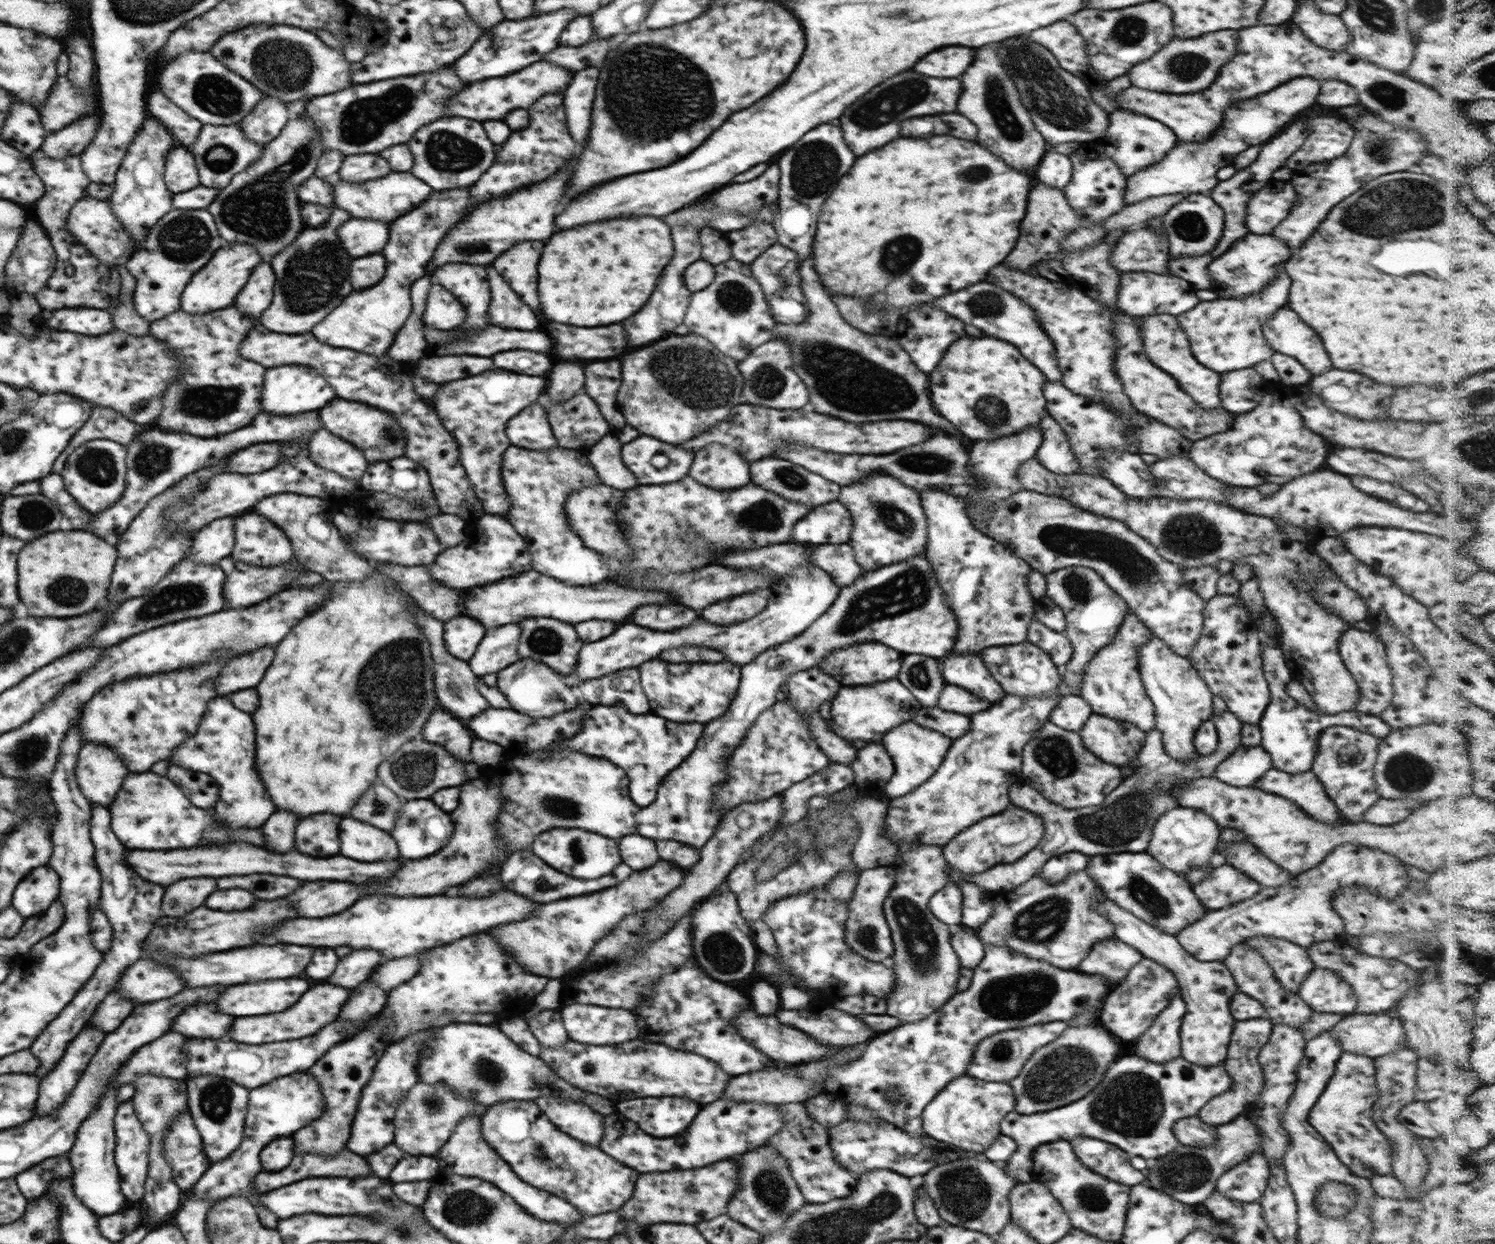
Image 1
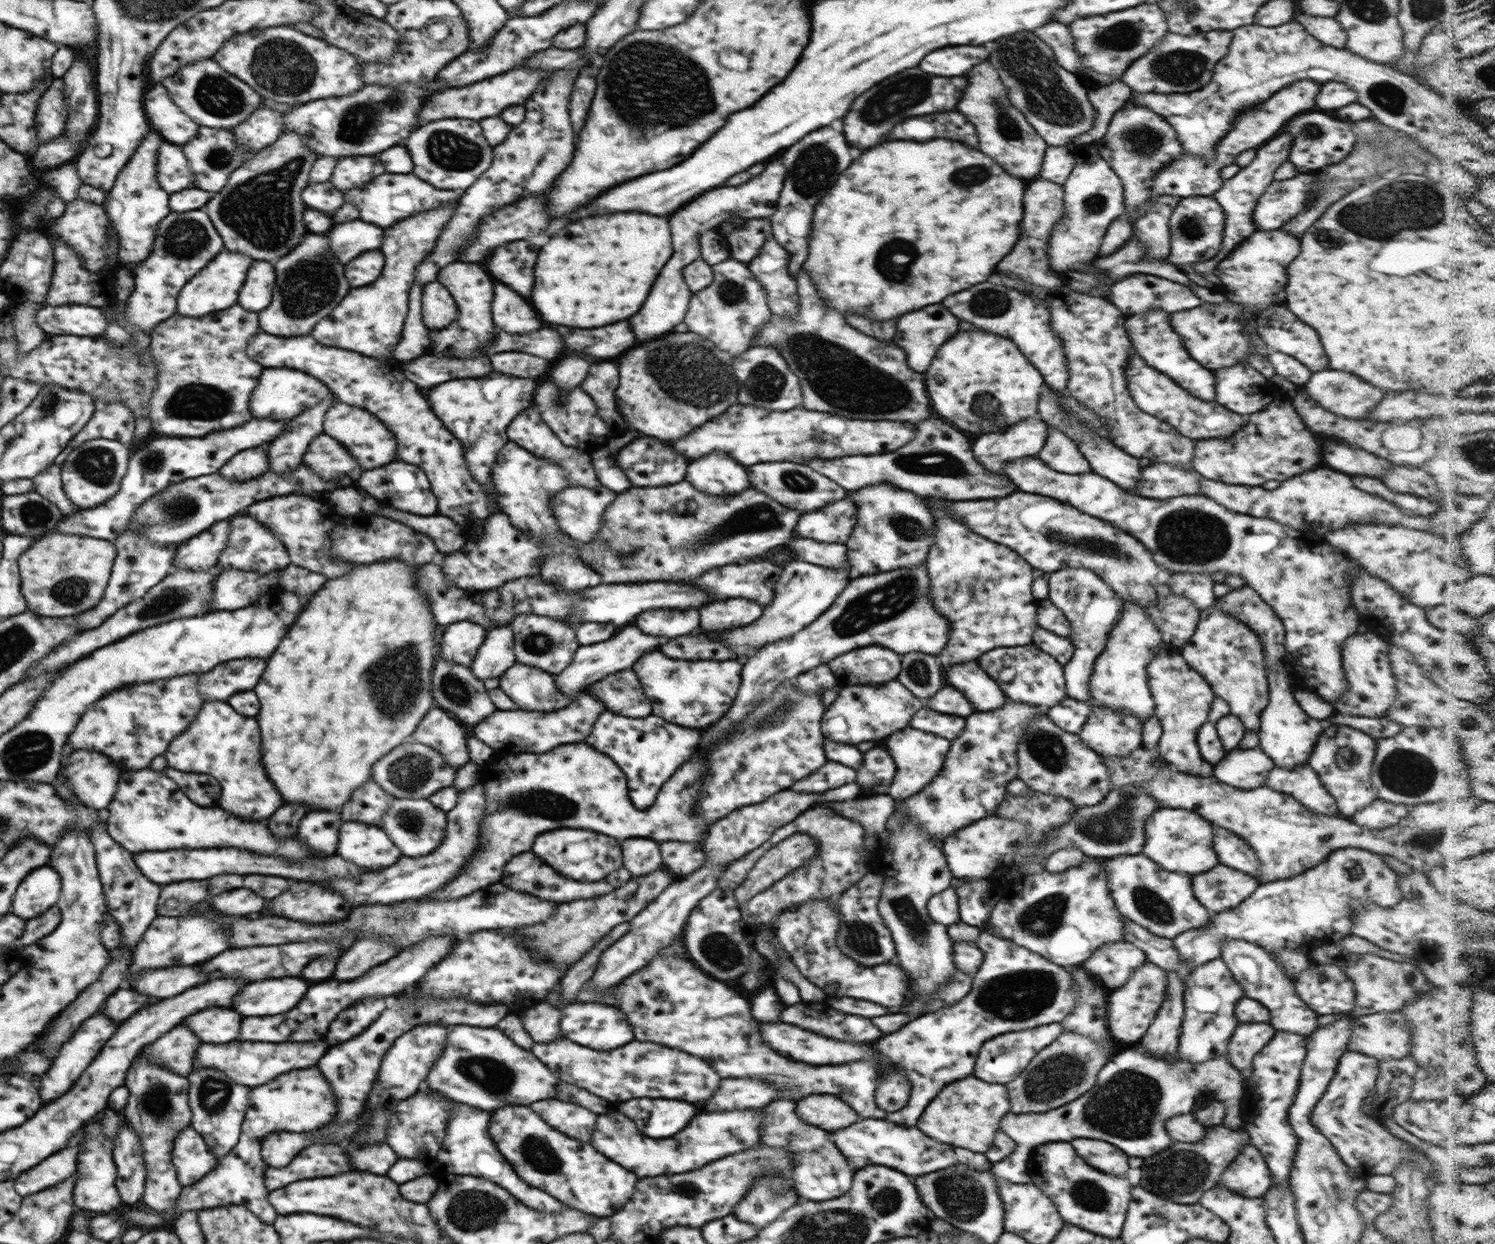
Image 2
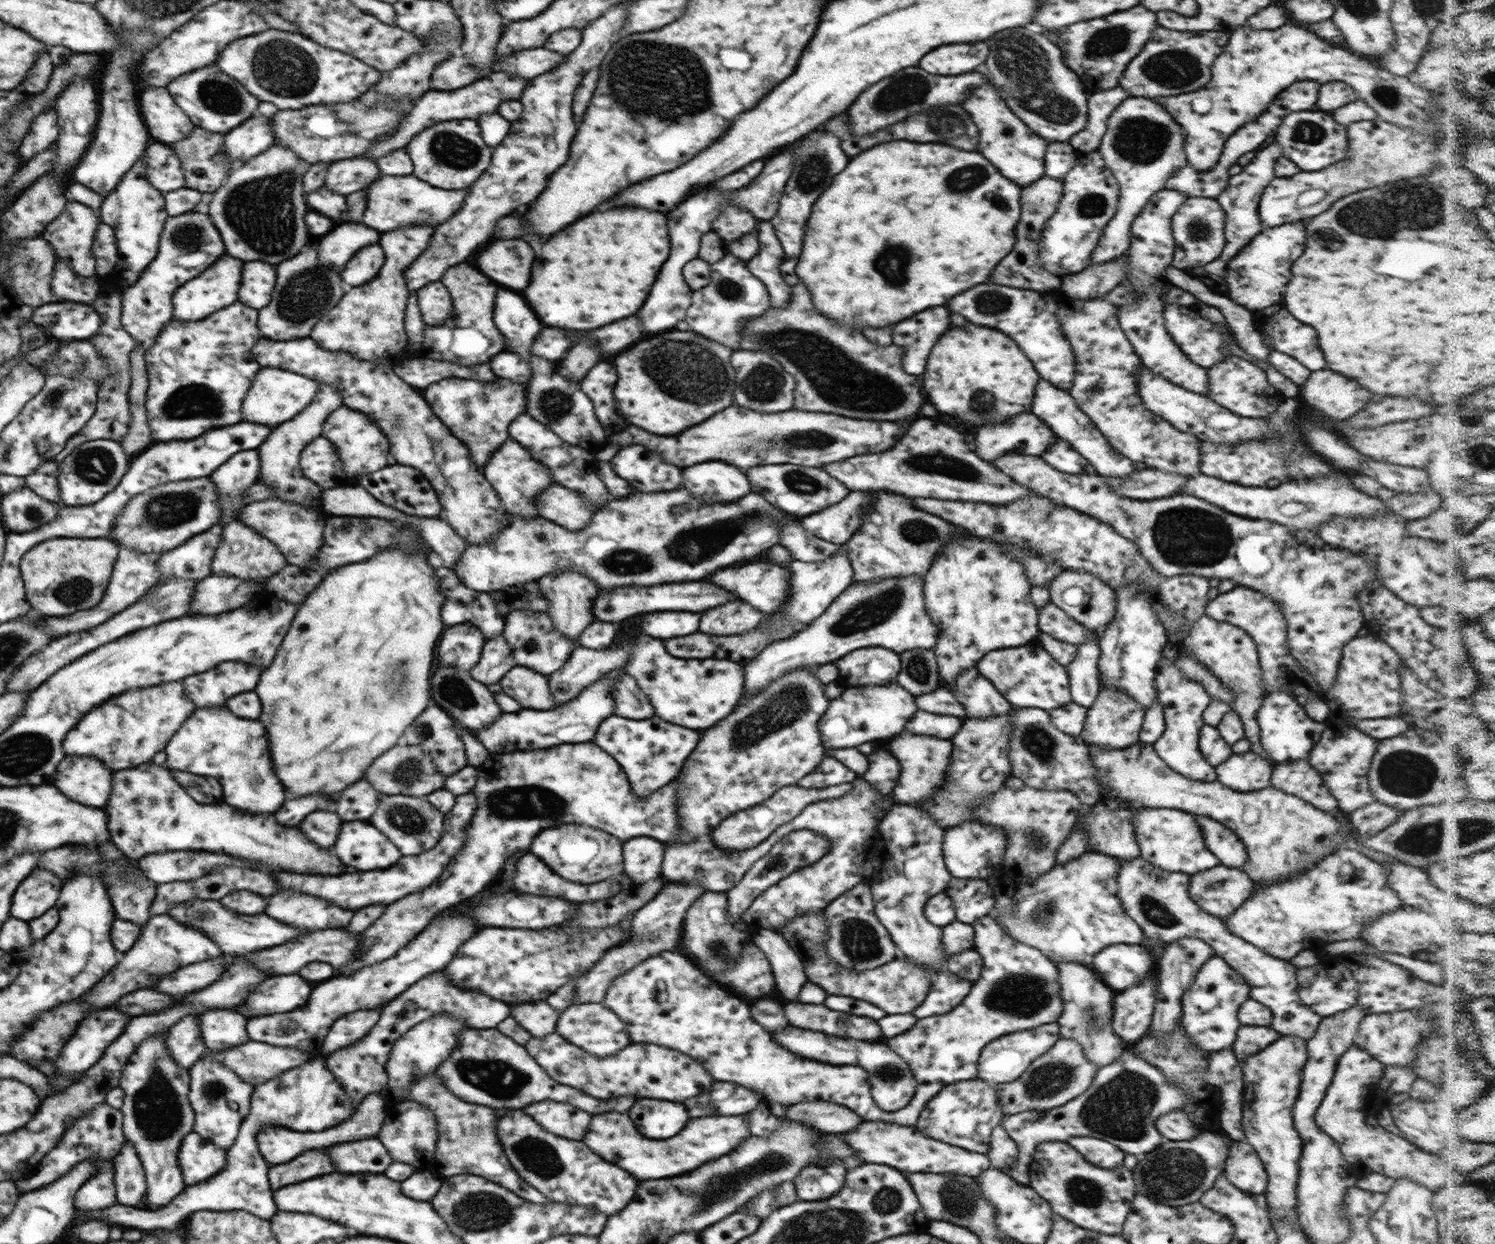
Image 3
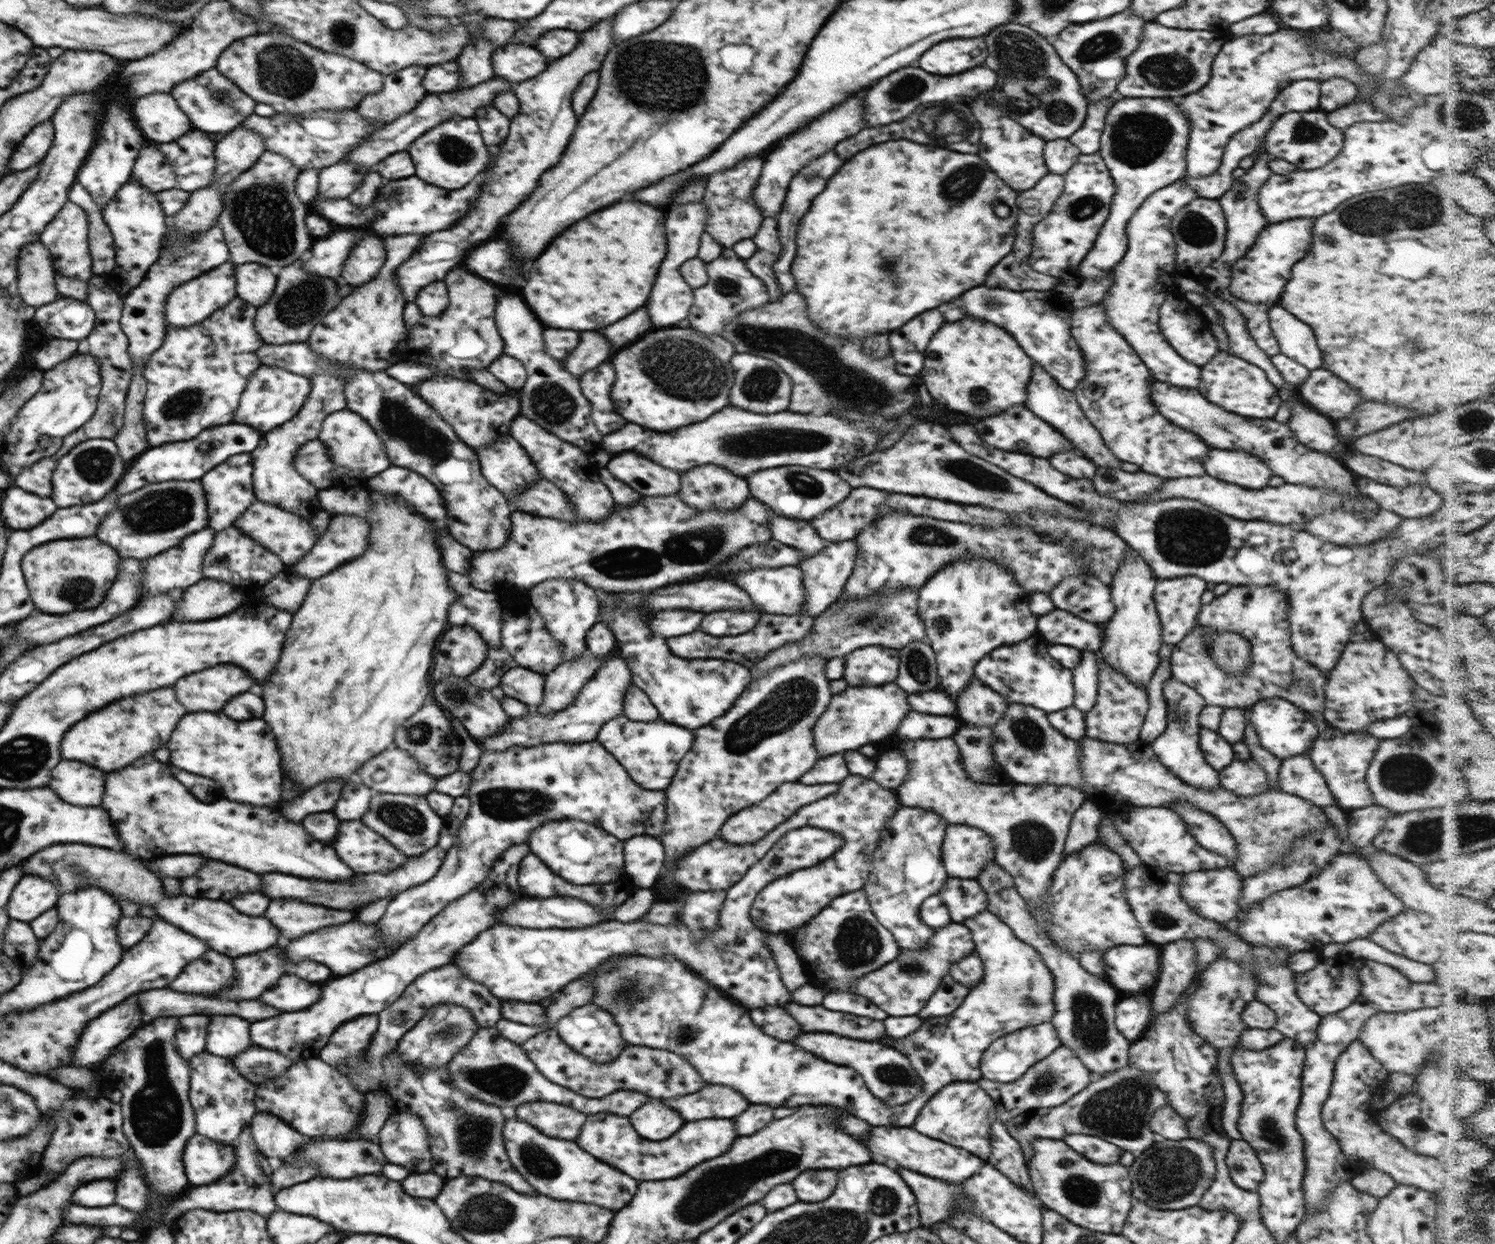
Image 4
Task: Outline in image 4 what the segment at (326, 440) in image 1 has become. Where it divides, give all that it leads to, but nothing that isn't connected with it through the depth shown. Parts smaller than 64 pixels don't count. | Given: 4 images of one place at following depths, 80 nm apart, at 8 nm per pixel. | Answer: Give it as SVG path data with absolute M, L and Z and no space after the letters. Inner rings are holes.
M317 438L309 440L306 444L302 444L295 454L294 468L302 478L311 482L318 490L338 482L338 474L321 440Z

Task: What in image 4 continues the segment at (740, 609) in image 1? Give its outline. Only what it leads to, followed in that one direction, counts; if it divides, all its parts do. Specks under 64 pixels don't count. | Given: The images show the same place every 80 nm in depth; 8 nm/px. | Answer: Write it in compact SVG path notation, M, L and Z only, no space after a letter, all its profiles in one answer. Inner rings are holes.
M712 612L702 620L700 630L712 636L738 636L752 630L760 620L761 613L756 612Z

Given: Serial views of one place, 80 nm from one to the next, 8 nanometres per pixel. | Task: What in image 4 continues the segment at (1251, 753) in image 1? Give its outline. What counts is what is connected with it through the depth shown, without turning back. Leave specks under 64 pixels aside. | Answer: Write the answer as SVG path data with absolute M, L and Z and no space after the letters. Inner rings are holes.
M1235 758L1219 771L1220 784L1238 796L1256 796L1269 790L1266 771L1252 758Z

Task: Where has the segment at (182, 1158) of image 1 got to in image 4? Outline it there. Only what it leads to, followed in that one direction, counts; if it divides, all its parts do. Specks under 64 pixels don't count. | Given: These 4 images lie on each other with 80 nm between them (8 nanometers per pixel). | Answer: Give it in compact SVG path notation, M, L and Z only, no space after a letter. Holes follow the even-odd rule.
M196 1133L186 1146L184 1168L191 1187L212 1185L232 1173L236 1165L234 1145L223 1145Z

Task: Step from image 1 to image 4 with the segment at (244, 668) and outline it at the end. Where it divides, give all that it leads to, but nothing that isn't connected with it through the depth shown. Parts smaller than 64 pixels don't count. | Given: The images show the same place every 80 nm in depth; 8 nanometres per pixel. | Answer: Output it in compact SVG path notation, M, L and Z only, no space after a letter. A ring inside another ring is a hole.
M218 664L216 667L196 672L187 678L180 679L172 686L172 689L176 690L180 705L184 705L188 713L222 711L223 706L236 695L255 690L254 678L248 675L243 668L233 664Z

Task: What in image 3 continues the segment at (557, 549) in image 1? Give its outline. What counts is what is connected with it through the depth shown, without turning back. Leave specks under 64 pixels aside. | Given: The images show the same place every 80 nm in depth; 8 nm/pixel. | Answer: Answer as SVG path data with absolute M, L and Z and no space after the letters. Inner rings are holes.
M506 439L487 460L482 474L484 478L492 485L492 488L498 493L504 508L509 517L520 517L522 519L542 519L537 512L537 500L539 494L549 485L554 484L554 477L550 469L532 458L528 449L524 448L514 439ZM561 572L560 574L548 574L537 580L540 592L549 602L547 615L552 619L553 626L564 636L573 640L578 646L579 636L584 629L595 621L592 605L593 600L599 595L599 586L580 572Z

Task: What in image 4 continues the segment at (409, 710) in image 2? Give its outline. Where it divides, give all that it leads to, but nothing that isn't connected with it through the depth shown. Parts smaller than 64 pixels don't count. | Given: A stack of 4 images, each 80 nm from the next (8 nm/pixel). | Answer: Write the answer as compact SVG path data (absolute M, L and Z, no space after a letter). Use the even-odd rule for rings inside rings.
M368 490L370 500L374 504L374 512L366 514L366 520L370 522L370 546L368 550L356 560L350 560L342 566L338 566L318 580L313 580L308 592L306 593L304 604L301 604L294 614L294 618L290 621L287 630L286 644L280 656L280 662L276 665L274 673L268 676L268 681L264 683L262 689L258 691L264 702L266 712L264 712L264 720L270 724L278 748L280 748L280 756L282 756L282 768L288 772L288 776L292 776L294 780L298 780L304 790L330 780L330 778L350 778L352 772L356 772L356 768L360 768L364 761L380 754L383 750L394 746L394 734L405 720L422 708L429 700L428 697L432 690L432 682L428 684L428 676L431 674L433 666L433 655L436 651L434 646L437 645L440 636L448 629L448 610L452 606L452 602L456 600L456 592L450 588L449 576L444 566L442 566L442 558L440 558L440 546L436 544L436 526L432 524L432 520L426 520L424 516L420 516L418 512L414 512L404 500L400 500L398 494L394 496L386 496L384 493L370 492Z

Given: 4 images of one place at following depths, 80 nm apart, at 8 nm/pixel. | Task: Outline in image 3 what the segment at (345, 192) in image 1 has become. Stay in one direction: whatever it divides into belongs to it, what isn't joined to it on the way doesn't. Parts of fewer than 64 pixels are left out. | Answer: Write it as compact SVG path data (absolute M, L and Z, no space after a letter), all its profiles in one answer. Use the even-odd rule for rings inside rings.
M382 176L376 182L370 184L368 190L368 200L366 211L362 218L363 224L368 224L370 228L378 232L390 232L408 224L442 224L450 216L454 216L466 198L470 188L464 190L442 190L422 182L416 176Z

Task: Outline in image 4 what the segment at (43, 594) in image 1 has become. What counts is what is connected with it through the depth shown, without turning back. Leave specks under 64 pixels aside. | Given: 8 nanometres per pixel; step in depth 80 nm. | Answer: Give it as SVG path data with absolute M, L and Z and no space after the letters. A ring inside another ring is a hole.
M94 536L82 540L54 540L30 550L22 560L22 572L26 576L30 598L36 602L38 610L48 614L96 608L104 598L102 594L113 586L119 571L119 553Z

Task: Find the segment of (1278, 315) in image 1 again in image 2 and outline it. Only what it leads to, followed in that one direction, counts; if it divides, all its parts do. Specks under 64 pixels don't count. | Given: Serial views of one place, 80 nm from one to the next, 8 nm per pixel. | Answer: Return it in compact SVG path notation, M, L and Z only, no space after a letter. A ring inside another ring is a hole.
M1270 305L1268 308L1261 309L1254 322L1256 323L1256 330L1258 330L1258 338L1261 338L1267 344L1271 352L1278 351L1288 356L1293 356L1312 372L1323 371L1329 368L1328 358L1324 354L1324 348L1320 348L1320 338L1314 332L1314 328L1310 328L1304 322L1300 322L1284 306Z

